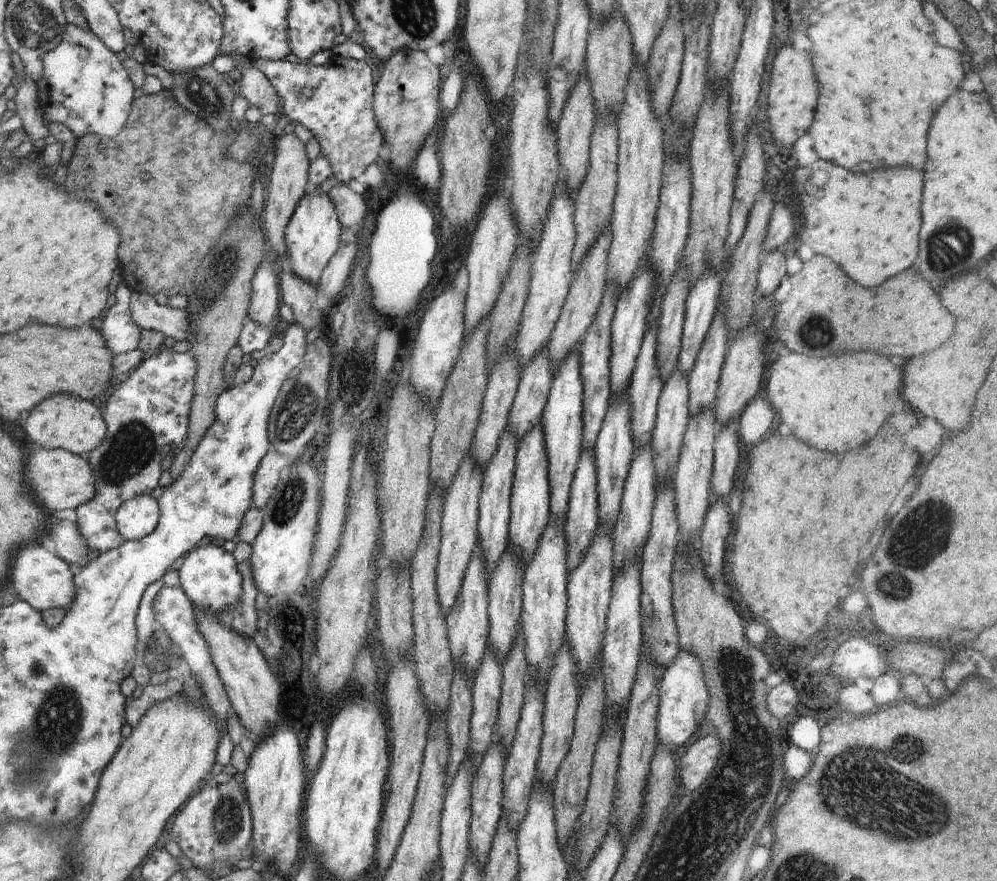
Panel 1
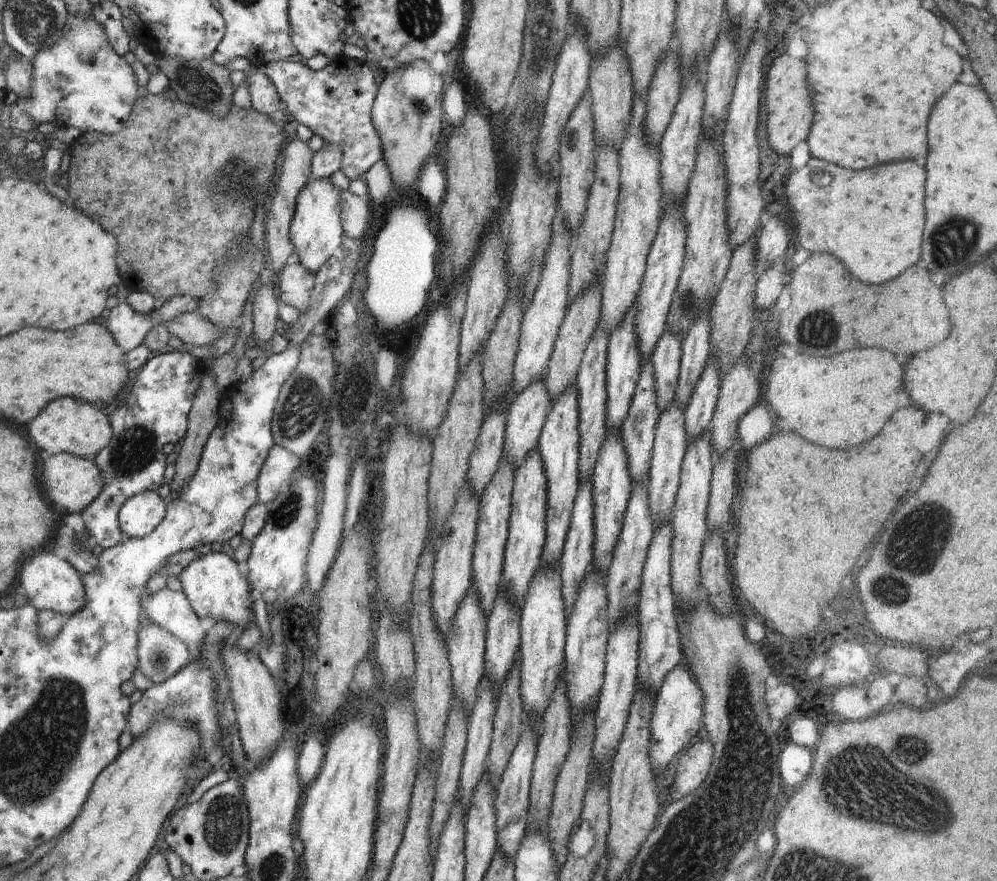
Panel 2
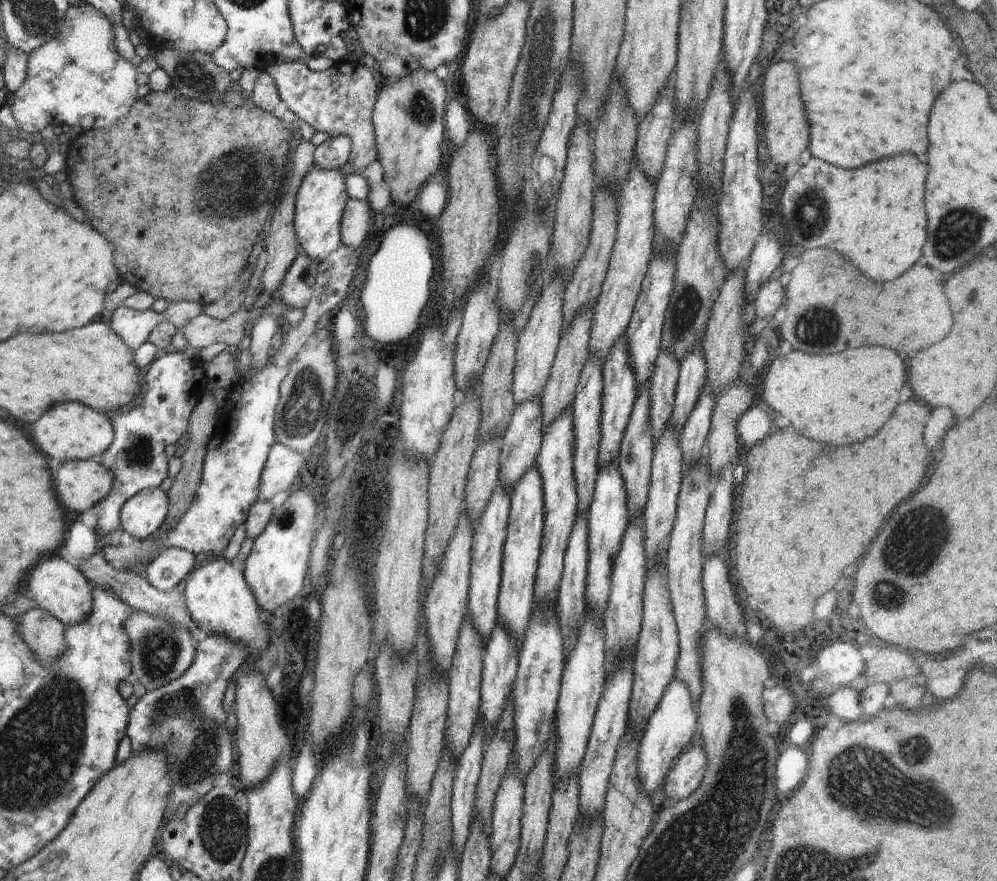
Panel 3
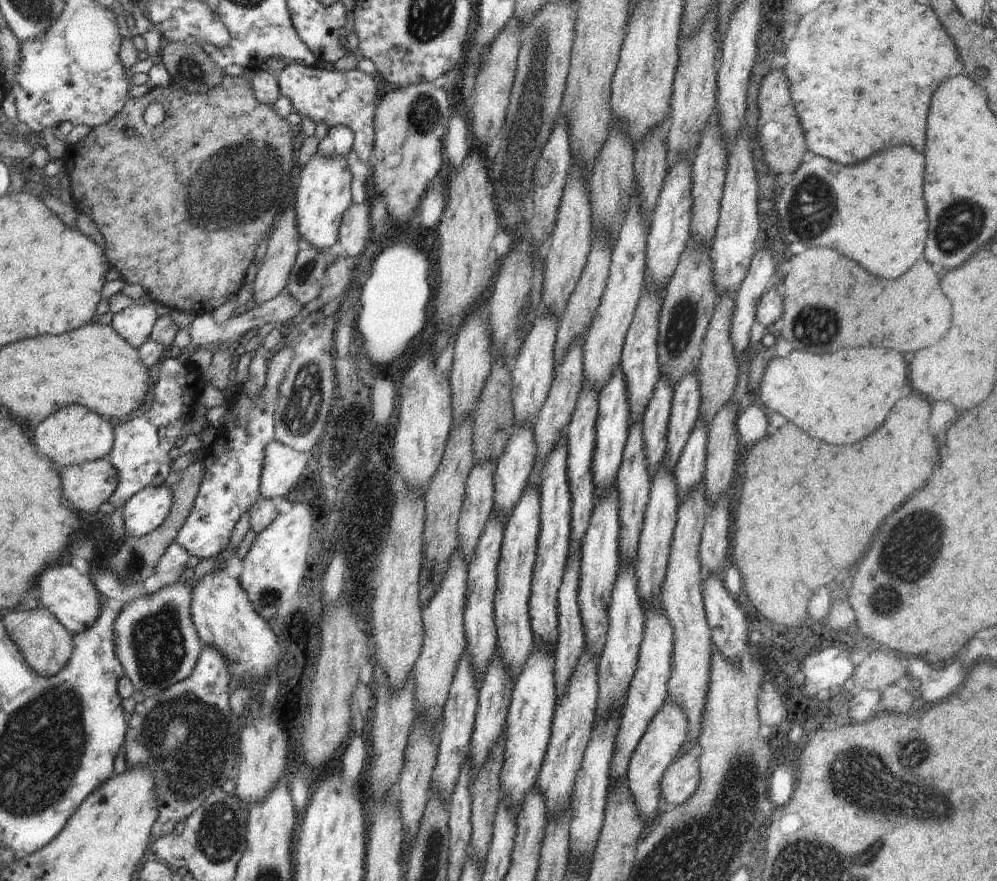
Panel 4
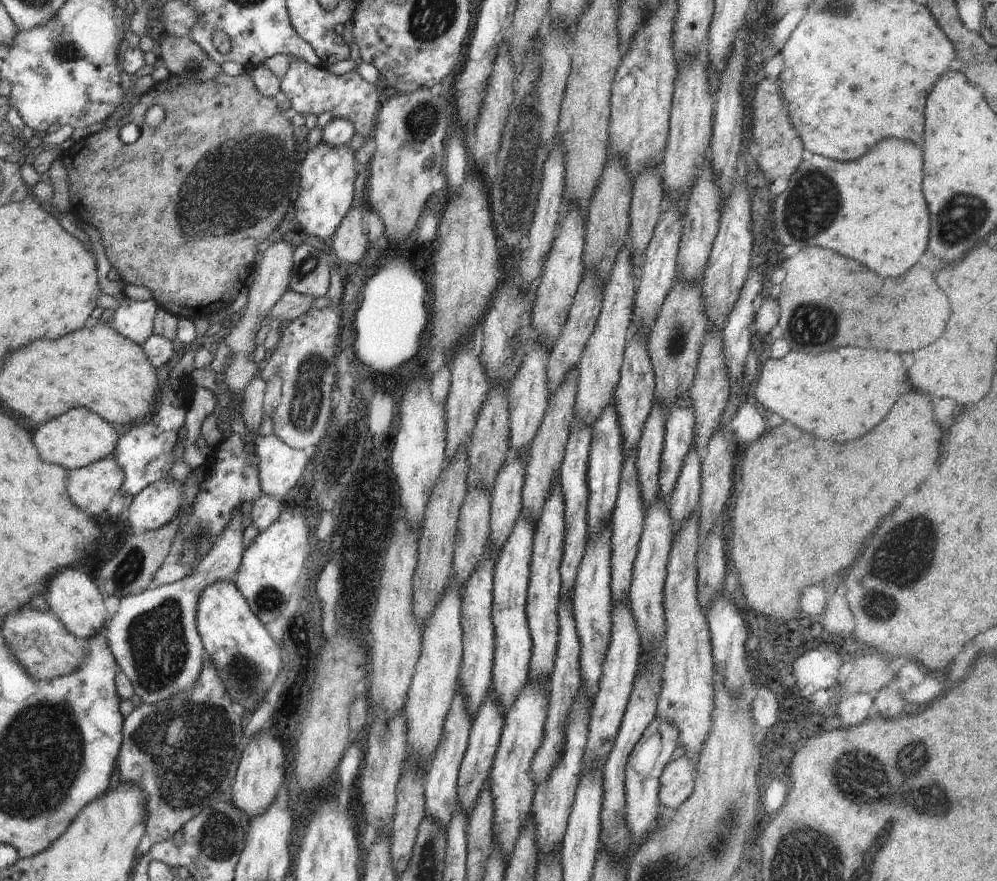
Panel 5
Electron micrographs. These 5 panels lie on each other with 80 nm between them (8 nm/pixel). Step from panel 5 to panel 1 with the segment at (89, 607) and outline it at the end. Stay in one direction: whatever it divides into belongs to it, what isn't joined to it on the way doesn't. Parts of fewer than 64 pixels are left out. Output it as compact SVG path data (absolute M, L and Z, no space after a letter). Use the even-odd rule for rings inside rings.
M38 541L36 544L28 544L16 554L12 562L12 582L8 582L10 586L6 584L6 587L18 594L19 599L24 600L34 610L44 612L50 608L70 608L76 596L73 581L69 564L48 552Z

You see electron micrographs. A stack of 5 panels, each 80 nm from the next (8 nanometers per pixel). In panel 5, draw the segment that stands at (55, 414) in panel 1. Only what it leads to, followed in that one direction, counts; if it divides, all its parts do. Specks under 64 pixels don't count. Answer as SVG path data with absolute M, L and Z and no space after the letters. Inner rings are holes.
M74 407L58 418L38 425L34 432L34 444L40 450L40 458L44 462L62 466L69 471L112 456L117 447L118 437L113 425L98 414L86 407Z

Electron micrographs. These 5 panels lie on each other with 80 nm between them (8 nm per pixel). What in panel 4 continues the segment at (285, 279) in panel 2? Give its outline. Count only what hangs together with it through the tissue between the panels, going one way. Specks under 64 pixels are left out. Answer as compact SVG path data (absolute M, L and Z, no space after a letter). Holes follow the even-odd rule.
M314 248L299 250L285 290L301 307L320 296L320 282L324 280L326 262L324 254Z

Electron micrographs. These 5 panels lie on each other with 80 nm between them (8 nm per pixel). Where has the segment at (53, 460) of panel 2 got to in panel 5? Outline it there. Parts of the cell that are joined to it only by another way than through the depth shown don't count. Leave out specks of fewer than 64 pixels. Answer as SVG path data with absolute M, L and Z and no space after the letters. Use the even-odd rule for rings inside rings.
M110 456L67 471L67 491L72 502L92 516L108 508L124 479L122 467Z

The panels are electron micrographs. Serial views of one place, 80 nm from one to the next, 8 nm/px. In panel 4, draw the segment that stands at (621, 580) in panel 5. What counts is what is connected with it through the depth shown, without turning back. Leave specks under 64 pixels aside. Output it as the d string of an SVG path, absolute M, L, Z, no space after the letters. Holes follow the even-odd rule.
M640 416L640 420L632 422L629 428L624 453L622 454L622 463L620 464L620 468L618 468L618 474L616 474L615 484L616 488L618 488L618 500L620 500L618 518L620 518L620 522L622 522L620 540L618 540L621 565L623 565L624 562L630 562L630 560L635 560L636 558L638 540L643 526L643 518L646 505L649 501L652 482L652 478L650 478L650 474L648 474L648 468L646 468L646 456L644 456L642 417L643 416Z

